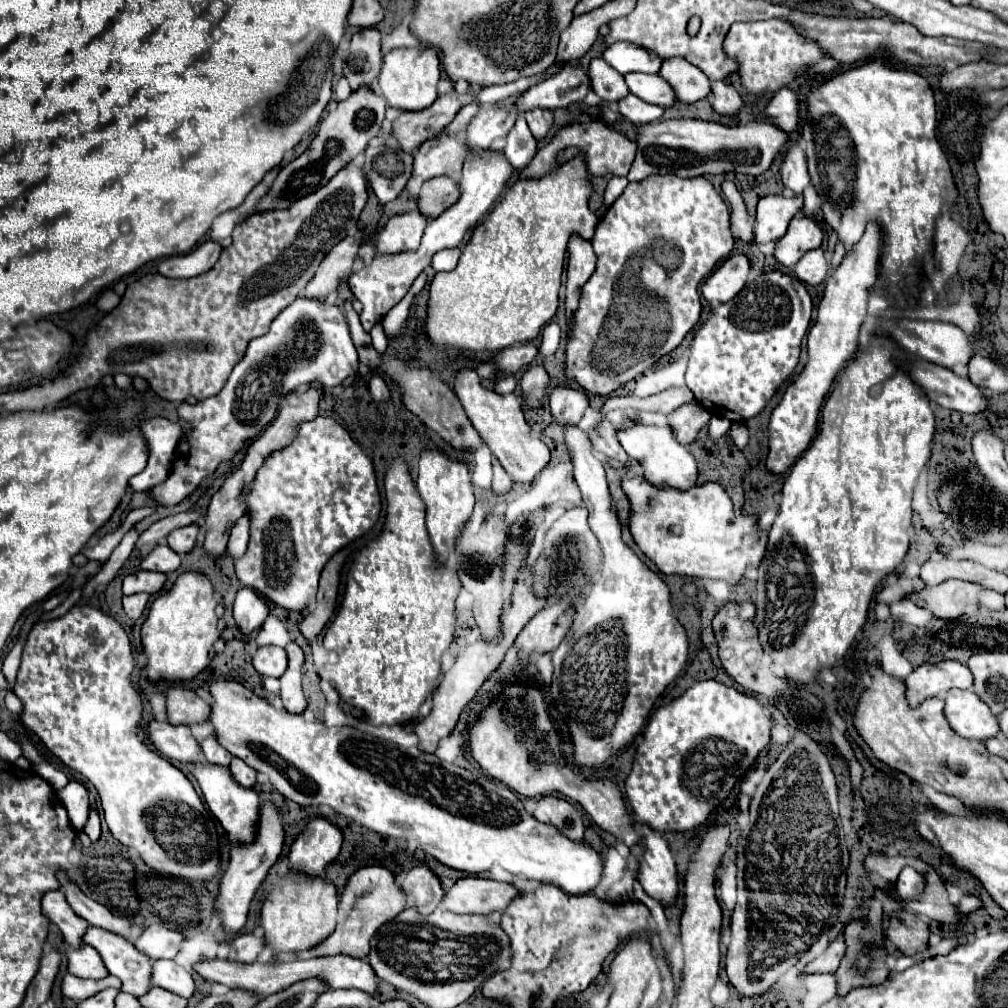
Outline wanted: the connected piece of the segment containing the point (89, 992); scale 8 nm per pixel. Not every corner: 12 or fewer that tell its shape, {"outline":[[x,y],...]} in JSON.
{"outline":[[64,976],[64,996],[80,1002],[106,988],[122,988],[116,976],[84,980]]}

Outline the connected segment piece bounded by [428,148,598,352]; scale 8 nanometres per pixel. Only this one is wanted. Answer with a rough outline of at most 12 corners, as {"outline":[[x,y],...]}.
{"outline":[[578,148],[518,180],[430,286],[436,346],[498,352],[558,306],[598,218]]}

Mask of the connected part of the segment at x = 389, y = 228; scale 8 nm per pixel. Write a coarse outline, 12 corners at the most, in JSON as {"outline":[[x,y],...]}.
{"outline":[[414,210],[388,220],[376,252],[416,250],[428,216]]}

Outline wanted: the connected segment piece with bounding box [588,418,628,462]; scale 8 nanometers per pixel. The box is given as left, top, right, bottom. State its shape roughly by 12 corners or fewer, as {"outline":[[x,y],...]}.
{"outline":[[602,418],[588,434],[604,456],[626,462],[628,454],[616,440],[616,428]]}

